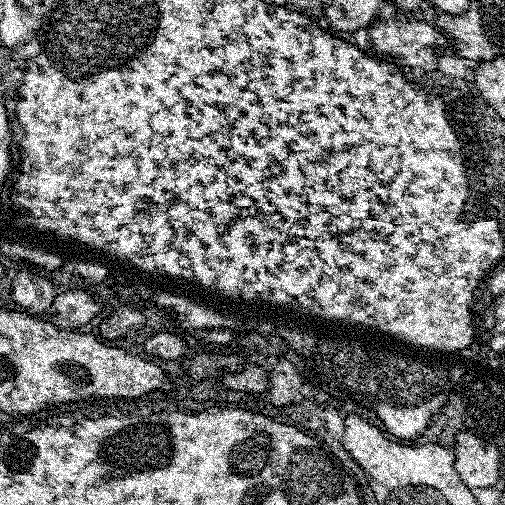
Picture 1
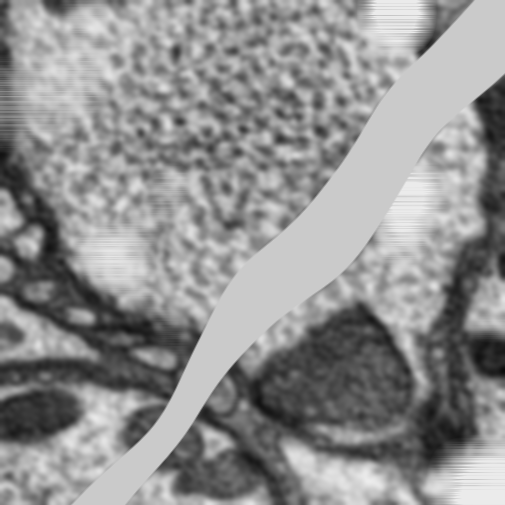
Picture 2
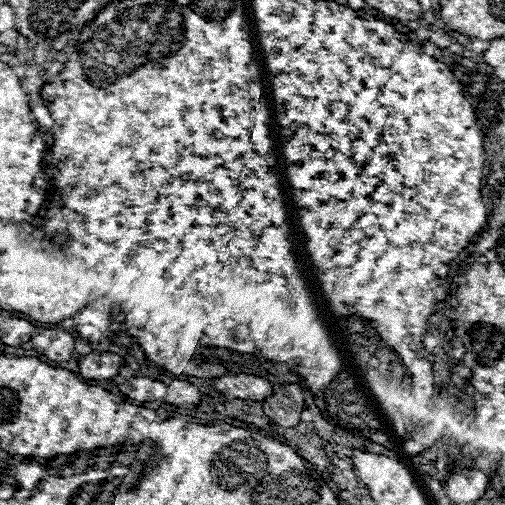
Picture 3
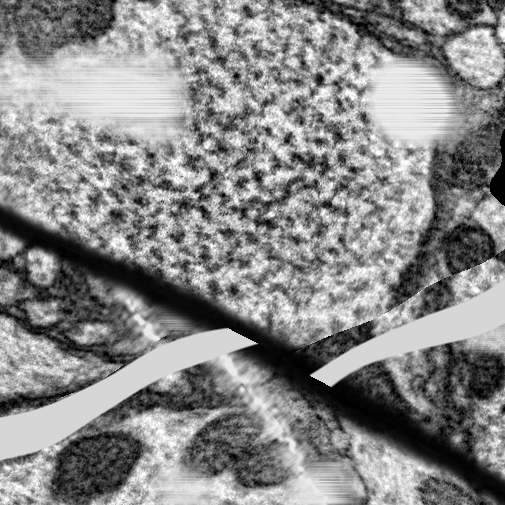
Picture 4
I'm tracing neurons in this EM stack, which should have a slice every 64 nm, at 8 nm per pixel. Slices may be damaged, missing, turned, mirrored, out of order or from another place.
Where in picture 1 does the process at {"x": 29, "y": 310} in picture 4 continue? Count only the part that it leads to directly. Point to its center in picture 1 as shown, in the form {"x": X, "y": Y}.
{"x": 122, "y": 322}

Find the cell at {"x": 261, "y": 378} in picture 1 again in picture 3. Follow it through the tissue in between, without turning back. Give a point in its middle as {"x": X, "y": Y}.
{"x": 235, "y": 388}

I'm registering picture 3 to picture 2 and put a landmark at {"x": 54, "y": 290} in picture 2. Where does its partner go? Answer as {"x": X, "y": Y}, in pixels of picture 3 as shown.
{"x": 121, "y": 364}

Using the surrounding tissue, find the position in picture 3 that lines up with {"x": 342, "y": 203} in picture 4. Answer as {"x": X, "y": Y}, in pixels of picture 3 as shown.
{"x": 385, "y": 198}

